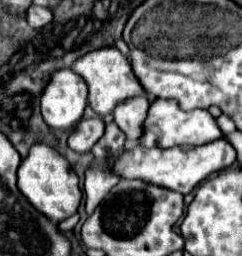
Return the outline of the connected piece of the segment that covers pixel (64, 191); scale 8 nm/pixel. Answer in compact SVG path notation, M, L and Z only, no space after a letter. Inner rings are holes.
M37 143L35 147L31 147L27 159L21 161L17 175L19 175L21 193L29 199L29 203L35 209L39 209L39 213L47 215L47 219L51 219L53 223L61 223L63 219L77 213L81 197L83 197L79 187L79 177L73 173L67 159L63 159L55 149L43 143Z

